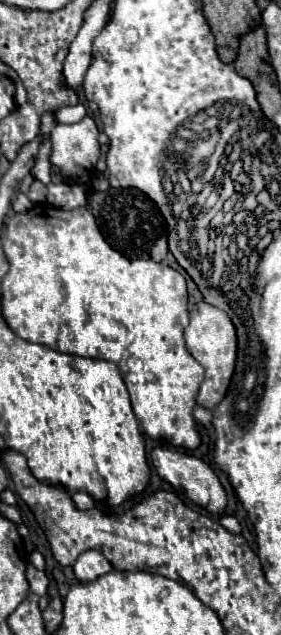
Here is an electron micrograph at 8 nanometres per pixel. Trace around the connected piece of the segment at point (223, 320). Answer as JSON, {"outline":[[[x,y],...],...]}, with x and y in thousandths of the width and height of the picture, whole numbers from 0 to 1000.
{"outline":[[[719,472],[676,491],[676,513],[655,520],[655,535],[662,535],[669,554],[733,580],[733,592],[705,617],[705,636],[754,646],[797,627],[833,589],[840,548],[847,548],[840,517],[797,488]]]}

